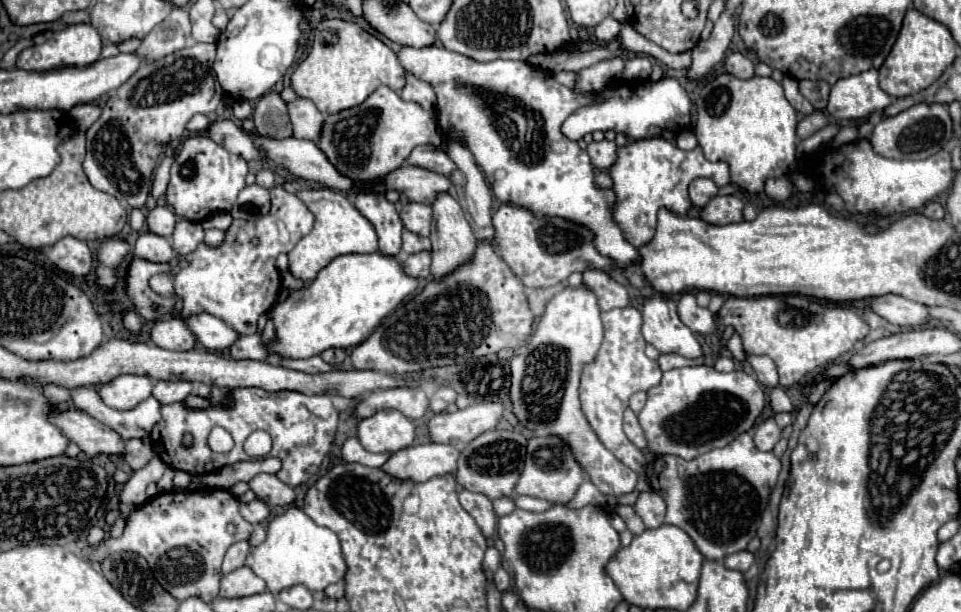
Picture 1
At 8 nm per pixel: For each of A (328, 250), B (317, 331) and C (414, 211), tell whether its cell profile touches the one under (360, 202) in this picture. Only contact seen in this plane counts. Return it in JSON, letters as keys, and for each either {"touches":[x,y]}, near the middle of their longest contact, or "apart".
{"A":{"touches":[368,221]},"B":{"touches":[387,255]},"C":{"touches":[401,221]}}

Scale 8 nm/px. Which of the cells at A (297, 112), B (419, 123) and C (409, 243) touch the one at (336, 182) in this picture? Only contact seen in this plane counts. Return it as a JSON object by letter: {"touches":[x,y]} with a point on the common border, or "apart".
{"A":{"touches":[305,138]},"B":{"touches":[332,163]},"C":"apart"}

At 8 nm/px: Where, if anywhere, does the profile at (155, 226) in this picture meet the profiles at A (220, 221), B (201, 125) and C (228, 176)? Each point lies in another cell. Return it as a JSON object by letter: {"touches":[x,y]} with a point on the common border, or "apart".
{"A":"apart","B":"apart","C":{"touches":[171,209]}}

